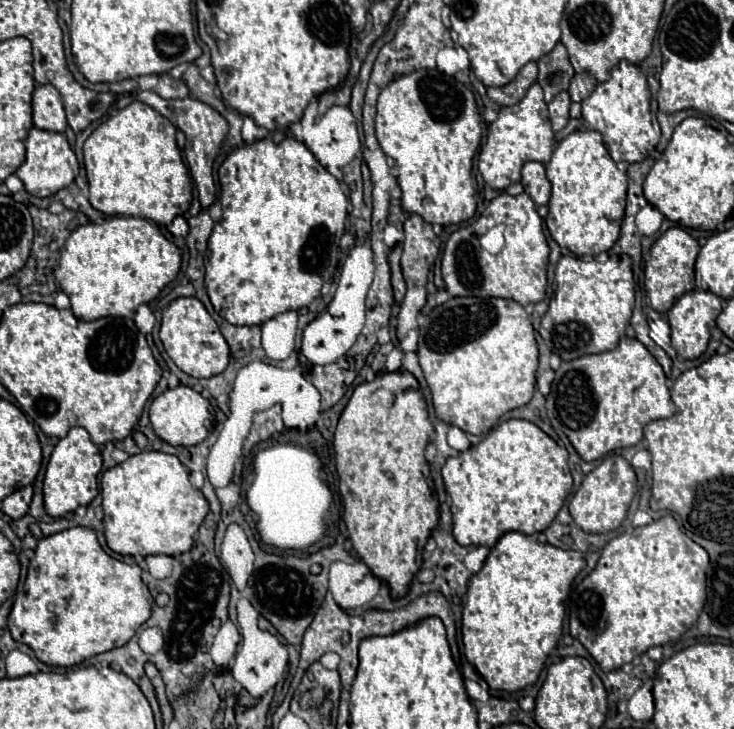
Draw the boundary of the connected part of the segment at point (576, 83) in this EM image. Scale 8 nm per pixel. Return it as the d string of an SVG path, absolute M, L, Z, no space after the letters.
M576 74L570 88L568 88L572 102L582 102L586 96L590 96L594 92L596 84L598 82L590 74Z

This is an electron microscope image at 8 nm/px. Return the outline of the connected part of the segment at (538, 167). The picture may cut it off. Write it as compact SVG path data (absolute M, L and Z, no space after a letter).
M526 162L522 168L522 184L524 190L532 196L532 200L540 204L548 204L550 200L550 180L546 178L546 168L542 162Z

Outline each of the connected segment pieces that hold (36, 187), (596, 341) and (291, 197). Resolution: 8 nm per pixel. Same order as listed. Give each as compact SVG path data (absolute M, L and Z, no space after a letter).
M32 128L30 136L26 140L26 160L16 170L16 176L24 182L24 188L32 196L46 198L74 182L74 178L78 176L78 160L76 160L76 154L72 152L64 134Z
M626 254L608 258L604 264L576 256L562 256L556 266L556 290L548 306L548 312L542 318L540 334L546 346L562 360L574 360L586 354L608 352L614 350L620 338L624 336L624 330L632 316L632 308L634 308L634 276L632 276L632 260Z
M286 136L278 144L272 142L270 138L264 138L264 140L258 140L254 144L246 144L242 148L236 148L234 152L230 152L230 156L218 168L218 180L220 180L220 202L222 202L224 212L222 212L222 220L218 220L214 224L212 236L208 240L206 260L204 260L206 290L208 290L208 296L210 296L214 310L234 326L260 326L266 320L274 318L276 314L310 306L310 302L320 296L324 282L328 282L334 276L338 262L340 262L340 238L344 234L344 222L348 216L348 198L342 192L340 182L324 166L320 166L320 162L314 158L314 154L302 142L298 142L292 136Z

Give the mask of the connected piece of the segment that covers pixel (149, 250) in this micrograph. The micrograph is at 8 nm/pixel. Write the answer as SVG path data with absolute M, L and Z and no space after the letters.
M110 216L102 224L78 226L70 234L54 276L70 298L74 316L90 322L104 316L134 316L136 308L154 300L178 270L180 250L164 238L158 224L136 216Z

